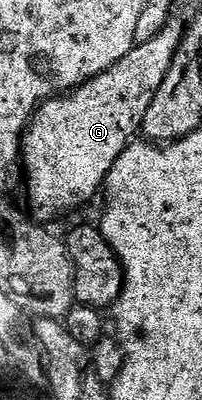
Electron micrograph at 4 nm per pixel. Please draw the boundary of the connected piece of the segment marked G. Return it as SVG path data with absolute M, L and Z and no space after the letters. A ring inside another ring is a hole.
M177 18L171 19L157 34L148 38L148 42L135 44L131 52L120 58L120 62L116 62L99 76L92 77L72 92L56 96L53 100L42 101L41 105L34 109L30 124L22 133L20 168L24 173L24 188L26 184L26 196L30 199L35 221L50 222L46 220L52 219L53 216L62 216L65 212L88 203L97 192L99 195L116 158L139 135L144 114L148 114L148 106L152 106L152 98L156 90L160 90L176 58L186 29L185 23L181 24Z

